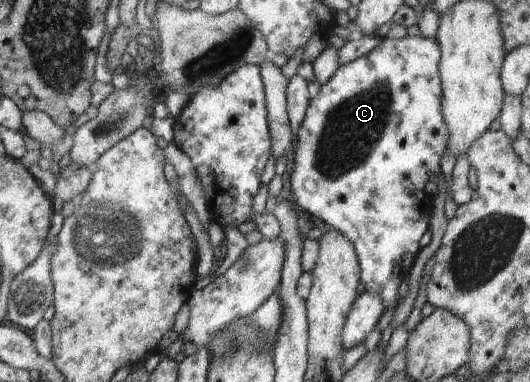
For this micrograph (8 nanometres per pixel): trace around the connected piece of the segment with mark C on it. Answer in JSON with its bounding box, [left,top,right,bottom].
[286,36,448,309]

